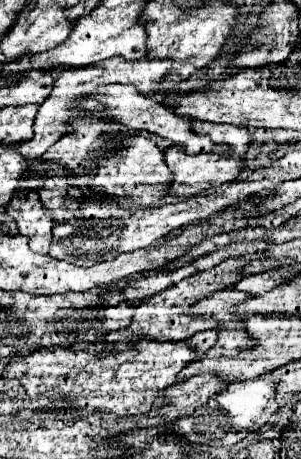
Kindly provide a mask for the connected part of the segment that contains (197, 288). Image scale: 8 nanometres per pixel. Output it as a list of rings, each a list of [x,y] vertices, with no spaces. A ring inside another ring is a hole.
[[[250,254],[250,256],[242,256],[242,258],[230,258],[230,260],[224,260],[220,262],[218,266],[214,266],[212,270],[206,270],[206,272],[198,272],[198,274],[192,274],[190,278],[184,278],[182,282],[146,298],[142,302],[142,306],[136,306],[136,314],[130,322],[128,328],[124,330],[118,330],[118,332],[110,332],[104,336],[104,342],[106,344],[118,344],[122,340],[136,340],[136,338],[151,338],[156,342],[165,341],[182,341],[186,338],[190,338],[192,334],[200,332],[200,330],[206,330],[206,328],[216,328],[218,320],[202,320],[202,318],[192,318],[189,313],[189,307],[192,302],[204,298],[206,294],[210,292],[216,292],[216,290],[224,290],[228,286],[232,286],[234,282],[240,280],[240,274],[238,270],[248,262],[248,260],[254,260],[256,254]]]

